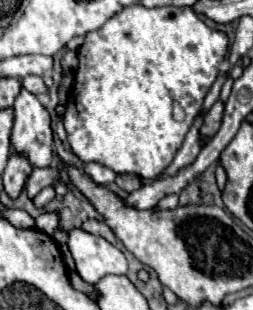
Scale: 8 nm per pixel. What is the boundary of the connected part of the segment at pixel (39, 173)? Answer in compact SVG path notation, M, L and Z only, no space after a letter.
M52 164L50 168L34 168L26 180L26 194L28 198L34 198L42 188L52 186L52 182L58 180L58 170L56 164Z

